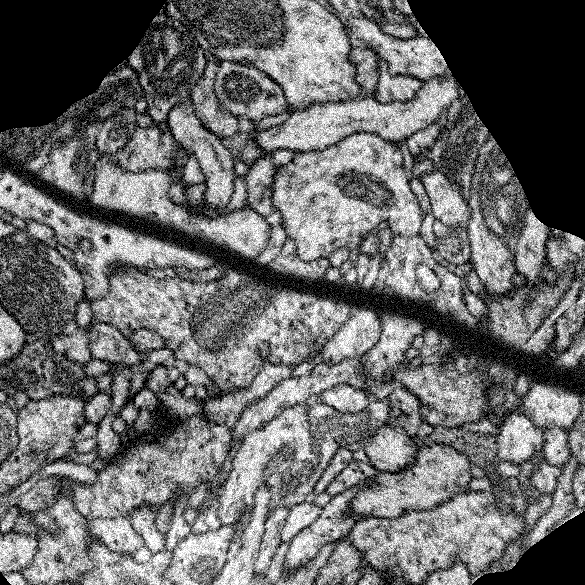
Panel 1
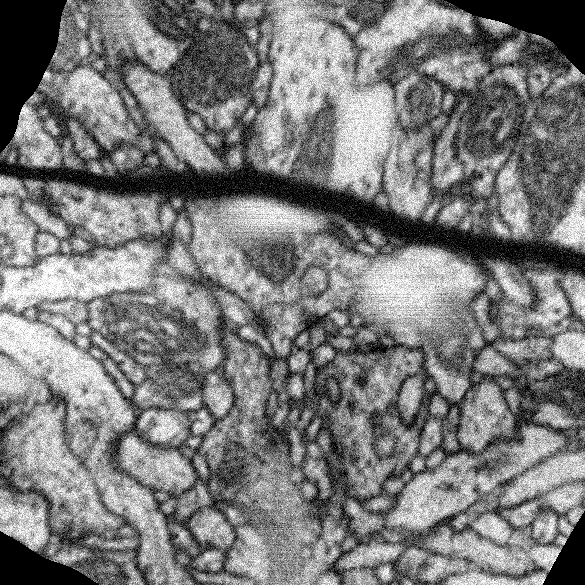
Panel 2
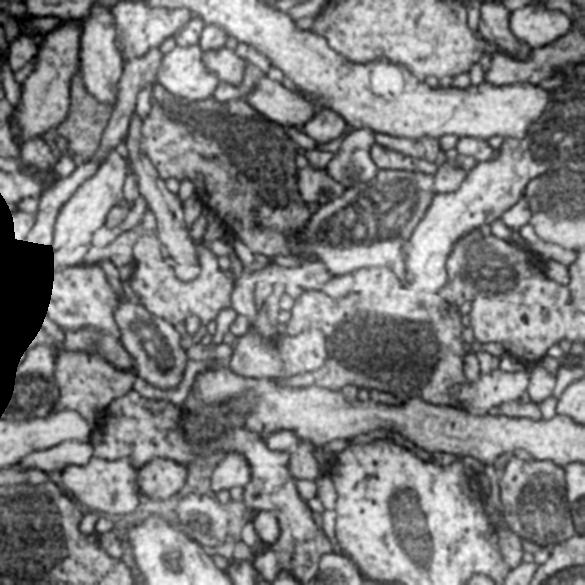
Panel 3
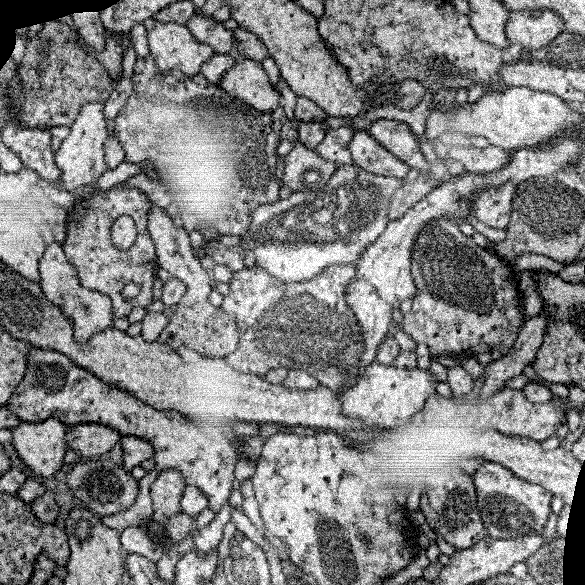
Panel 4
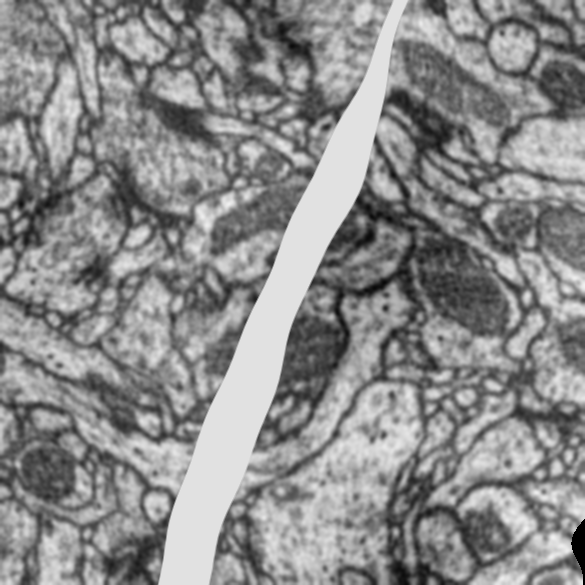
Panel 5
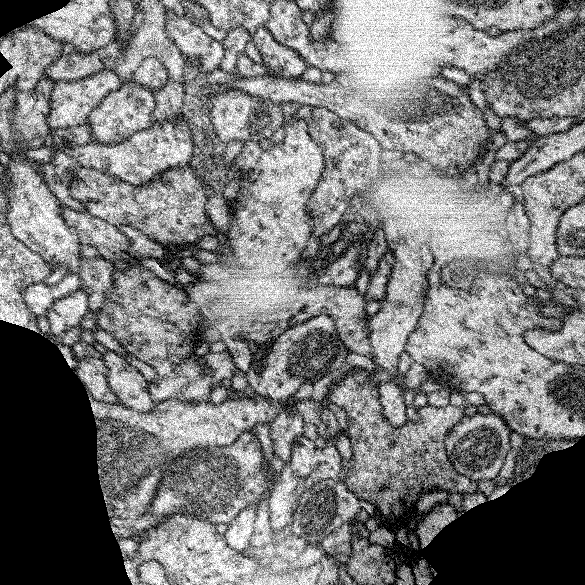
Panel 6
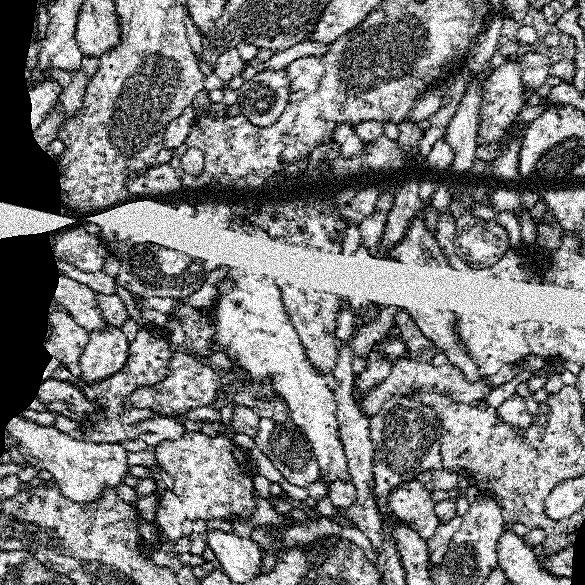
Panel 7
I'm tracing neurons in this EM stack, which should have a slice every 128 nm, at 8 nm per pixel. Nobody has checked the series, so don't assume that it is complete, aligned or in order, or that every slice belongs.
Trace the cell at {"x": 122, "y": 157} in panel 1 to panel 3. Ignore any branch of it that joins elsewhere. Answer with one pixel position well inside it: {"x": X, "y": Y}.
{"x": 302, "y": 544}

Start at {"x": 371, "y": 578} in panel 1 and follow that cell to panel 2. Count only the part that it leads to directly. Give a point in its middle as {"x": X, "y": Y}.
{"x": 38, "y": 391}

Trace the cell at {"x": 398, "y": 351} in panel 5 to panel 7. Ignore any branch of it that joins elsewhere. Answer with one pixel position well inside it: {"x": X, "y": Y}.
{"x": 364, "y": 204}

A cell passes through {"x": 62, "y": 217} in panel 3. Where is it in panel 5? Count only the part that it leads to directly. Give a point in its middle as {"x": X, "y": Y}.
{"x": 59, "y": 126}

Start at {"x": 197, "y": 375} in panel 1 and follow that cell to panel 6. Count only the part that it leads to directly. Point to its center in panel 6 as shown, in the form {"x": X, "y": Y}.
{"x": 275, "y": 234}

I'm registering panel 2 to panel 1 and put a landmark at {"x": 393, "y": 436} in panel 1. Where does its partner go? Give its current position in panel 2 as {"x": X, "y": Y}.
{"x": 175, "y": 420}

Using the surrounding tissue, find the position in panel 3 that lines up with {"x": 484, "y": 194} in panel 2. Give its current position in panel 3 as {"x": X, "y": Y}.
{"x": 240, "y": 565}

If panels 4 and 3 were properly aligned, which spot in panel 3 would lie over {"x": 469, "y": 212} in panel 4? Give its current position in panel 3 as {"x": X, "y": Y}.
{"x": 490, "y": 207}

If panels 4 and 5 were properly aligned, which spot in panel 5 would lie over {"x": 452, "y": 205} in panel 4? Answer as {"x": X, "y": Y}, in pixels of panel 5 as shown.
{"x": 467, "y": 232}

